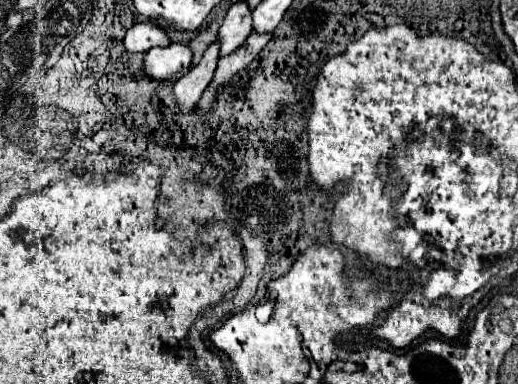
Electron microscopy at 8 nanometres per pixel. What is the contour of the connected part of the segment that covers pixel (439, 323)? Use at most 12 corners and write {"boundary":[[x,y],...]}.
{"boundary":[[470,298],[452,312],[440,302],[402,300],[374,334],[404,348],[426,328],[456,338]]}

